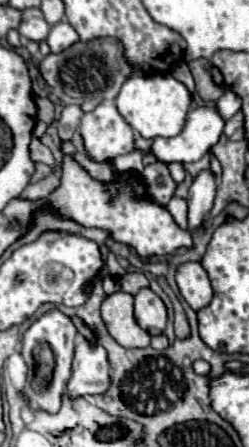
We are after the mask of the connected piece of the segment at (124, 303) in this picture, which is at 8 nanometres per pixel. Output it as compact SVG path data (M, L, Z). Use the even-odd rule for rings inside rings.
M122 290L110 294L102 302L102 320L110 336L126 348L148 348L150 332L144 332L134 318L134 298Z

